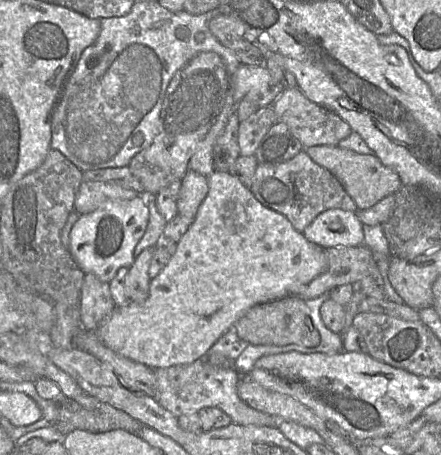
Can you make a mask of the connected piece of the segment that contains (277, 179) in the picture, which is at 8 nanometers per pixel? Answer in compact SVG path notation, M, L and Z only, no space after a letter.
M304 150L281 164L258 164L250 190L260 203L283 214L301 233L325 210L359 210L340 181L329 170L314 162Z

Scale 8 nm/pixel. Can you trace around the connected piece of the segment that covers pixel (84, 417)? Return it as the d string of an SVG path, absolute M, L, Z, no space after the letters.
M87 394L70 398L60 395L52 401L57 407L53 428L63 436L76 430L104 433L122 429L137 434L143 426L125 412Z

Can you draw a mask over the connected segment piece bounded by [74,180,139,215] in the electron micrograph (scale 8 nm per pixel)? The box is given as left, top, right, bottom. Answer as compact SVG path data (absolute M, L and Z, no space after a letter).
M82 181L75 198L74 210L80 215L96 210L110 200L130 200L138 192L101 181Z

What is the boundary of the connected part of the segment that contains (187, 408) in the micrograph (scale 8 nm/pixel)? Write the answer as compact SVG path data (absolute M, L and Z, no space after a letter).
M200 359L188 366L172 366L169 368L154 370L157 381L157 402L176 418L182 415L196 414L204 408L218 408L228 415L234 424L241 426L276 427L283 420L271 415L259 412L245 404L237 394L237 386L240 374L233 368L213 366Z

